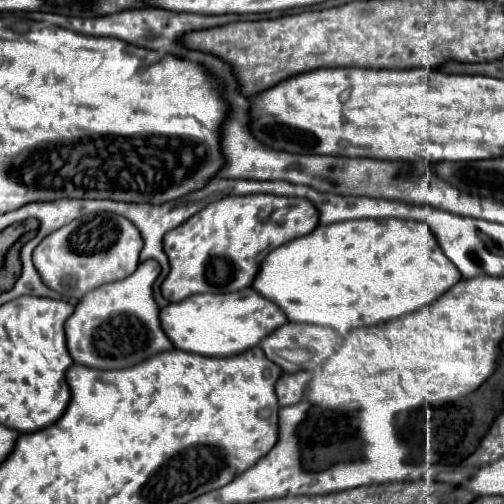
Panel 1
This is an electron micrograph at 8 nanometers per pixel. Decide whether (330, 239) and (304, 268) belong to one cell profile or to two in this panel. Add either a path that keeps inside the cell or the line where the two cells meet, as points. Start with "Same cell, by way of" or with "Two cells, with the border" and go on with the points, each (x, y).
Same cell, by way of (333, 245), (320, 252), (306, 270)

